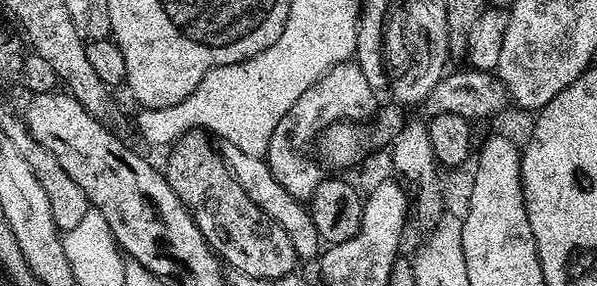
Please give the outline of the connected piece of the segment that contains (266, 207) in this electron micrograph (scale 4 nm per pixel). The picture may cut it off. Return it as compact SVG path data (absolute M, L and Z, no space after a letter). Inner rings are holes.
M223 144L220 152L222 160L230 168L234 181L240 183L240 187L248 195L248 199L252 199L252 203L259 205L272 221L280 227L284 227L284 231L288 231L288 239L292 239L292 247L298 258L317 258L320 253L320 248L318 249L320 238L310 218L309 208L301 200L295 199L291 193L284 191L284 187L280 187L276 183L276 179L271 175L270 168L262 157L244 155L244 151L228 144Z

